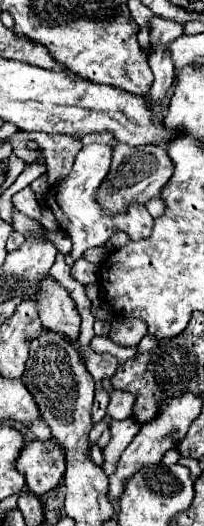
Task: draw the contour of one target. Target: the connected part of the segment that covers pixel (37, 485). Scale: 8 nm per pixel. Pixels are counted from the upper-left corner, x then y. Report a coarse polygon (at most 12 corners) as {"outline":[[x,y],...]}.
{"outline":[[27,441],[17,469],[37,497],[57,487],[65,453],[57,441]]}

